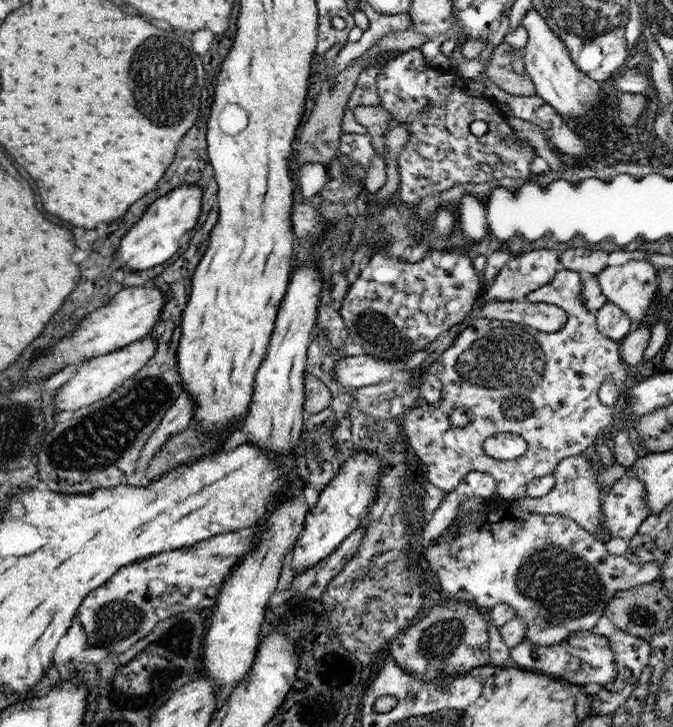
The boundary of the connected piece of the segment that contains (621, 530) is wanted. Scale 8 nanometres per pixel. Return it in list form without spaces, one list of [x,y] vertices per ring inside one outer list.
[[[632,466],[627,468],[601,502],[603,532],[608,540],[632,538],[648,515],[645,486]]]

